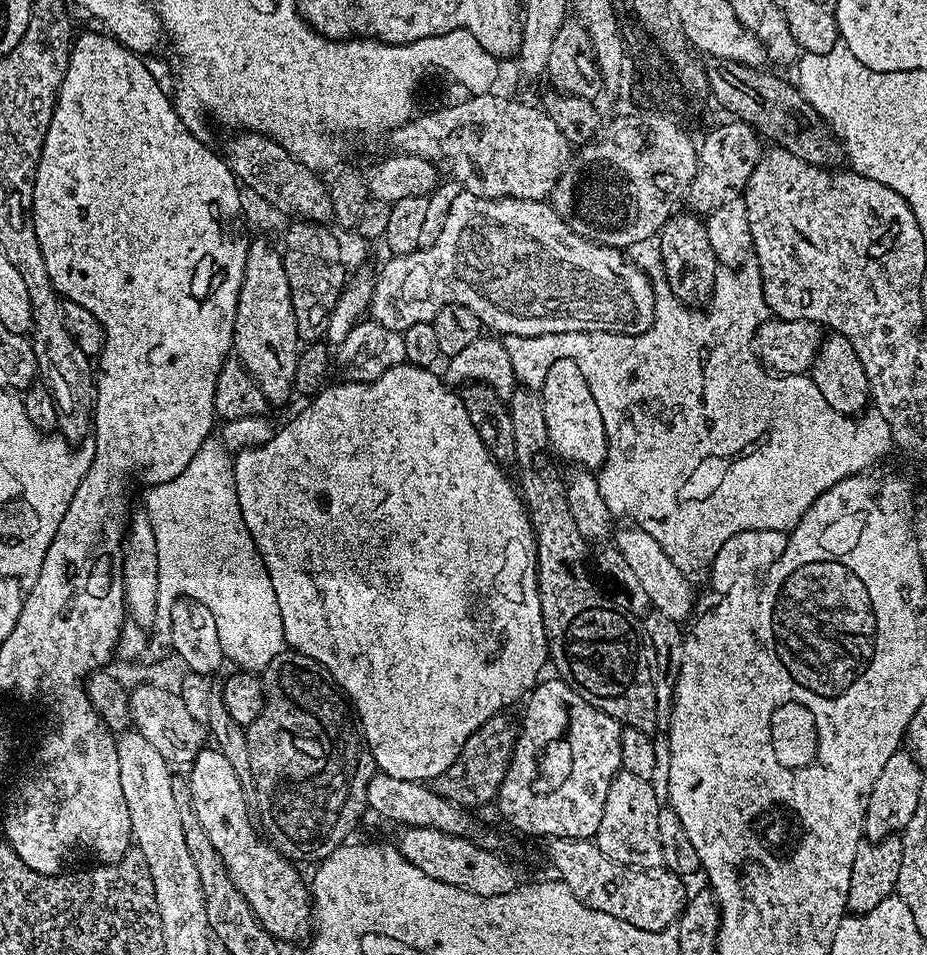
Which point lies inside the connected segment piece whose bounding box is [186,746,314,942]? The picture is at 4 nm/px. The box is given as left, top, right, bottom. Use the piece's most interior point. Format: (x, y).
(282, 901)

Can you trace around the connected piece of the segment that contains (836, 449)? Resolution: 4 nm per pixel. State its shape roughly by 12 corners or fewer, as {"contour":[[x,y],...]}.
{"contour":[[651,239],[637,336],[505,336],[582,370],[598,490],[686,574],[893,451],[875,410],[754,362],[760,267],[701,310]]}

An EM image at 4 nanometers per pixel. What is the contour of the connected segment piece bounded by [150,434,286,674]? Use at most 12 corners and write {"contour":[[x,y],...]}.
{"contour":[[219,435],[151,485],[164,598],[214,614],[225,661],[285,651]]}

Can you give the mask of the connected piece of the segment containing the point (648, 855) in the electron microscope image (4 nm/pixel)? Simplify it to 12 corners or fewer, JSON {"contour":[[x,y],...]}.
{"contour":[[623,770],[594,837],[614,862],[663,865],[655,783]]}

